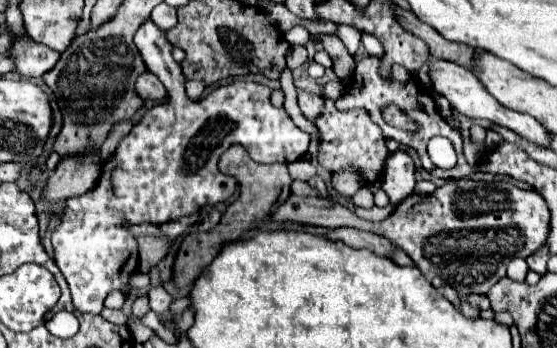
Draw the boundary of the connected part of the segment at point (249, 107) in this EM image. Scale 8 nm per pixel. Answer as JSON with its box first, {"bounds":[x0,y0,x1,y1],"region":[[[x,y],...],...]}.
{"bounds":[51,20,311,314],"region":[[[147,20],[137,30],[135,46],[141,52],[141,58],[145,60],[147,70],[155,74],[161,82],[165,82],[165,88],[169,92],[169,104],[153,106],[151,110],[147,110],[143,120],[135,124],[133,130],[119,142],[111,160],[103,164],[103,172],[93,190],[89,190],[83,196],[67,198],[63,214],[61,214],[61,224],[51,234],[53,250],[55,250],[55,264],[59,266],[61,274],[65,276],[69,284],[75,308],[81,310],[83,314],[87,312],[99,314],[103,310],[103,300],[111,290],[119,290],[127,296],[129,278],[137,272],[137,264],[139,264],[139,244],[137,244],[137,238],[131,232],[127,232],[125,224],[173,222],[181,216],[195,214],[205,204],[219,204],[233,196],[235,180],[217,170],[219,156],[231,144],[237,142],[249,148],[251,158],[259,164],[273,164],[273,162],[291,164],[307,152],[309,142],[311,142],[309,134],[301,132],[293,124],[285,108],[275,108],[269,102],[271,90],[267,86],[247,82],[247,80],[237,80],[237,82],[215,88],[207,98],[189,100],[183,88],[185,78],[183,78],[181,66],[171,56],[173,46],[167,42],[167,34],[159,30],[151,20]]]}

